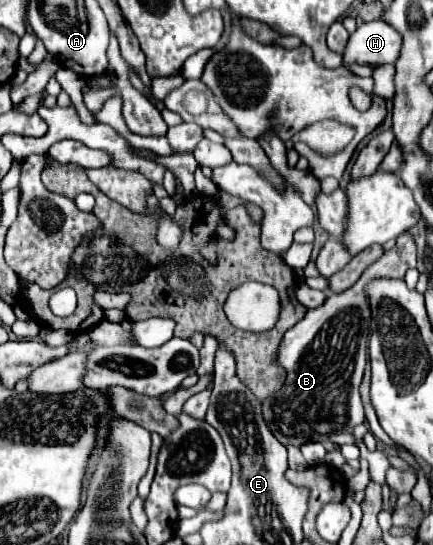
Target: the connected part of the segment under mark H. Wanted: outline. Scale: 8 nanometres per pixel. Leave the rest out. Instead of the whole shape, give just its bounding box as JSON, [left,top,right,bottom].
[344,19,402,67]

